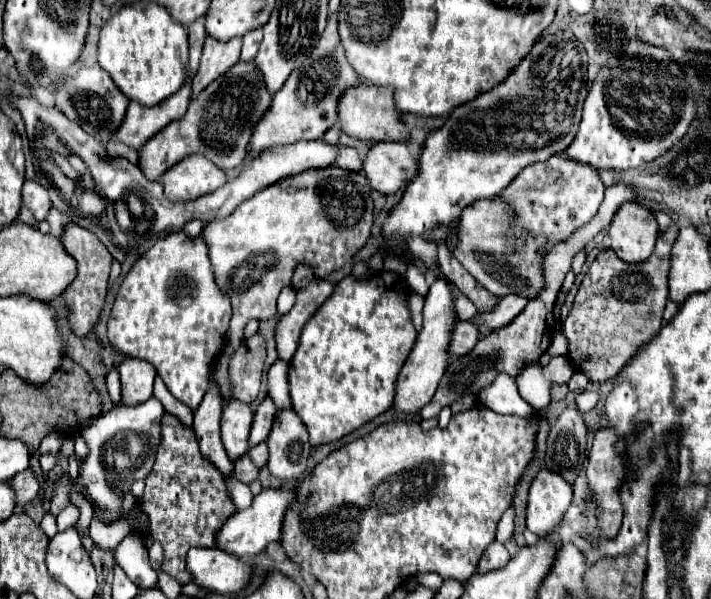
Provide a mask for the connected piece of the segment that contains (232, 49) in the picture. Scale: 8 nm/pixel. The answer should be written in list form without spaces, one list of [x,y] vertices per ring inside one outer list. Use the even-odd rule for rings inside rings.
[[[208,37],[200,61],[198,77],[194,77],[192,97],[196,97],[202,89],[206,89],[206,85],[210,85],[216,77],[226,73],[232,65],[236,65],[240,61],[240,49],[242,49],[242,37],[234,37],[226,43]]]

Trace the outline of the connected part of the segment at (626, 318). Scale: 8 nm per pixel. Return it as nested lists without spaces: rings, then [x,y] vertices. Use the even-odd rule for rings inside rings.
[[[678,225],[658,233],[652,255],[642,263],[626,263],[612,249],[602,251],[590,265],[562,331],[570,341],[570,359],[590,381],[604,383],[616,377],[662,327],[662,311],[668,301],[670,251],[678,237]]]

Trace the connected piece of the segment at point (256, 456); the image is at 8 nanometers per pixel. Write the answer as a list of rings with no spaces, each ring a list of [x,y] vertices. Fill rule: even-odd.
[[[262,441],[262,443],[254,445],[254,447],[248,451],[248,455],[254,459],[256,465],[260,465],[260,467],[266,465],[266,463],[268,463],[268,443]]]

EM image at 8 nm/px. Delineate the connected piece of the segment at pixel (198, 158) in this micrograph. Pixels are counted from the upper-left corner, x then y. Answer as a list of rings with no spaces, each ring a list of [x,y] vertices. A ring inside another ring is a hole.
[[[200,153],[188,155],[162,175],[164,193],[172,201],[202,197],[226,183],[226,173]]]

